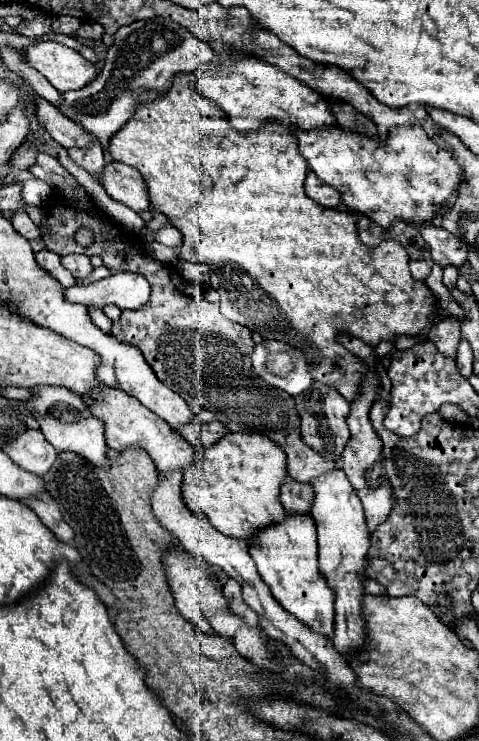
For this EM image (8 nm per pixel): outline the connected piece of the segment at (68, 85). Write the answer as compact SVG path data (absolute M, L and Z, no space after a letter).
M46 40L46 42L38 42L36 46L28 46L24 48L26 56L28 56L28 62L32 62L32 66L36 70L42 72L42 76L46 76L46 80L58 90L58 92L66 92L66 90L80 90L88 84L92 84L98 76L96 72L96 66L92 62L88 62L78 50L72 50L60 42L52 42L52 40Z

